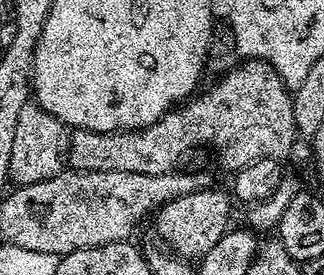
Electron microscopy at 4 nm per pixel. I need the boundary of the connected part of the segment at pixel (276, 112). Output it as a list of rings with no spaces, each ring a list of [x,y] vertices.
[[[244,59],[214,83],[212,88],[204,87],[194,98],[142,128],[113,132],[74,129],[65,148],[66,163],[76,172],[129,171],[163,175],[176,171],[186,152],[215,144],[220,166],[228,174],[234,174],[249,166],[249,162],[257,162],[257,158],[282,161],[283,156],[294,150],[297,141],[295,102],[273,66],[263,60]]]

